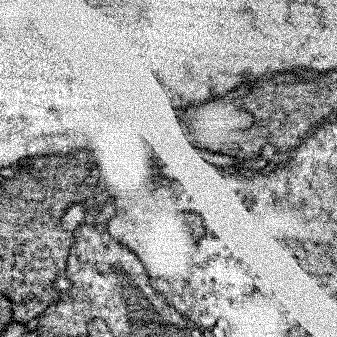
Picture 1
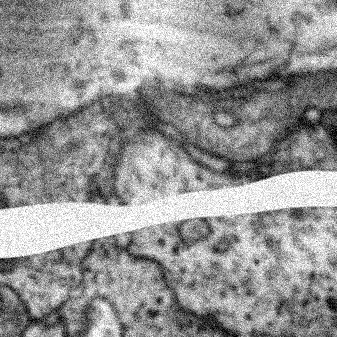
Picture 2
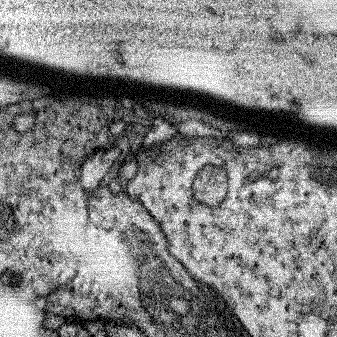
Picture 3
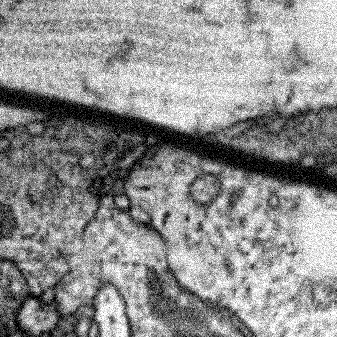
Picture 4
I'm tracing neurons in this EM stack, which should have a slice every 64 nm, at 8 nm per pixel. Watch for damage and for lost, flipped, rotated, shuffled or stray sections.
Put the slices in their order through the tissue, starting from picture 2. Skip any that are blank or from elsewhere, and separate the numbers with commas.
2, 4, 1, 3

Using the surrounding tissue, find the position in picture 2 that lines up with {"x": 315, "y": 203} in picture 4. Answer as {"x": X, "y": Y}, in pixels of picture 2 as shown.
{"x": 311, "y": 241}

